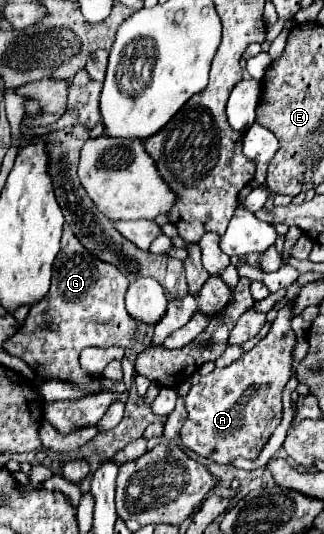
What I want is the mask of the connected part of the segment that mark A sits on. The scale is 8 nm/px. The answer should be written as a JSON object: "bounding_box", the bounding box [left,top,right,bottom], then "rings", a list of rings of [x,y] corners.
{"bounding_box":[181,299,295,463],"rings":[[[295,299],[278,310],[269,333],[241,359],[225,369],[201,377],[185,397],[187,419],[181,427],[181,443],[197,455],[217,463],[231,463],[235,455],[257,459],[275,427],[281,423],[281,391],[293,375],[295,333],[291,329]]]}

